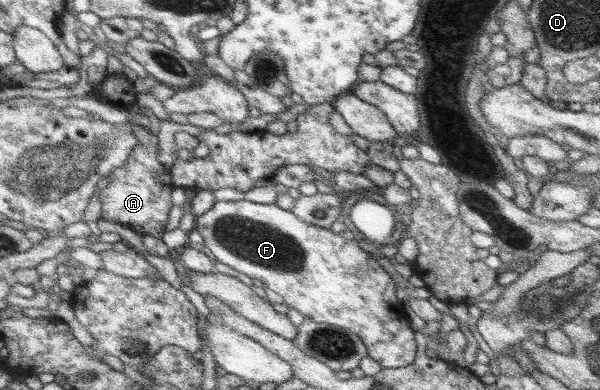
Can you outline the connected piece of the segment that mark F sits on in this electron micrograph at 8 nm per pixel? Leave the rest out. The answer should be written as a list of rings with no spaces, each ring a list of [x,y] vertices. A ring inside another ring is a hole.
[[[247,200],[216,201],[194,222],[194,229],[203,238],[203,246],[219,263],[259,279],[262,287],[275,291],[283,297],[289,309],[296,309],[306,320],[334,325],[356,333],[366,345],[366,350],[382,368],[395,369],[409,365],[416,358],[415,332],[410,326],[405,308],[395,294],[396,281],[373,258],[351,239],[347,241],[330,229],[309,225],[282,209],[273,201],[269,205],[251,203]]]

